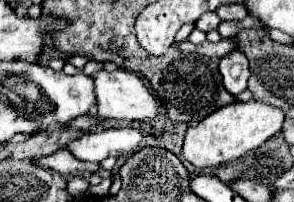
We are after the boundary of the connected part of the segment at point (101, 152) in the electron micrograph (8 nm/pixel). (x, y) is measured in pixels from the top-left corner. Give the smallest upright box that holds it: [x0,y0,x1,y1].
[68,129,142,163]

